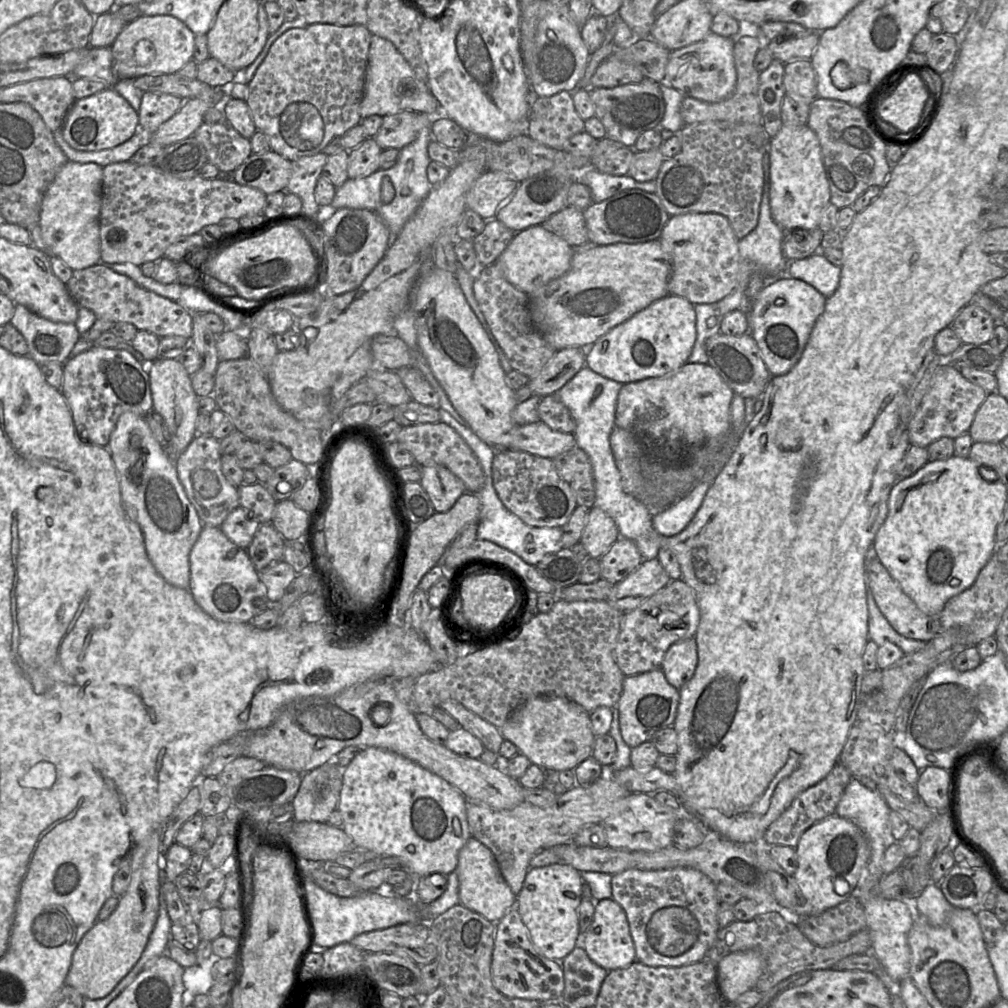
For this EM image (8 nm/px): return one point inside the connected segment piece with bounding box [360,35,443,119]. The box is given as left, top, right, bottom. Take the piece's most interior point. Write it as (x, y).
(391, 86)

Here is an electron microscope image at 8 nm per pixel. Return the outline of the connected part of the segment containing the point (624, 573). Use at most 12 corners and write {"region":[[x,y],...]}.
{"region":[[620,537],[599,560],[601,578],[615,585],[643,557]]}

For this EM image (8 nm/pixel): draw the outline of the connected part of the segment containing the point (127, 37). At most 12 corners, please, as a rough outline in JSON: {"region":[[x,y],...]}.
{"region":[[141,15],[111,46],[118,79],[177,73],[195,34]]}

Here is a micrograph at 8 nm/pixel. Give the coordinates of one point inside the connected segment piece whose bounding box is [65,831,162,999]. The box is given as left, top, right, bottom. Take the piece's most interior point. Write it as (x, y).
(108, 951)

